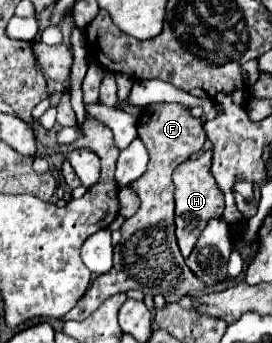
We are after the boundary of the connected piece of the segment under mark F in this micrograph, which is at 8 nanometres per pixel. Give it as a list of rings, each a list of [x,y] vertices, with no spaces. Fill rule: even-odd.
[[[164,102],[150,104],[144,108],[140,120],[142,122],[142,142],[150,154],[150,162],[146,172],[128,184],[132,192],[140,198],[140,208],[134,216],[126,218],[122,224],[122,238],[118,246],[114,246],[114,266],[110,272],[100,274],[92,280],[92,286],[78,300],[78,304],[64,316],[64,320],[84,320],[94,310],[102,306],[114,294],[128,290],[142,290],[144,294],[162,294],[162,296],[198,296],[204,290],[204,284],[194,276],[194,272],[186,266],[180,248],[174,236],[174,184],[172,172],[178,164],[188,160],[192,154],[202,150],[206,142],[206,132],[202,128],[202,120],[194,118],[184,104]]]

